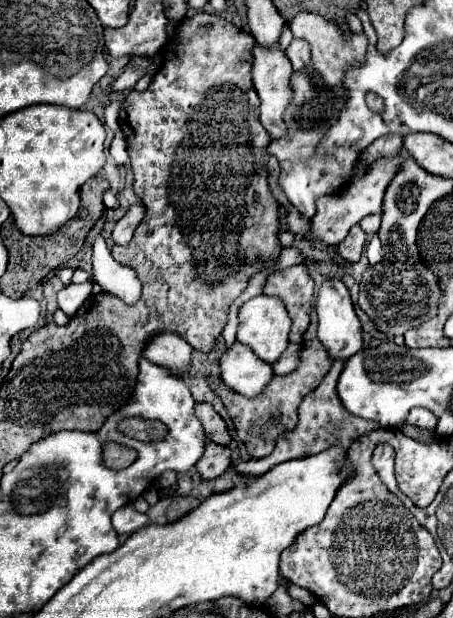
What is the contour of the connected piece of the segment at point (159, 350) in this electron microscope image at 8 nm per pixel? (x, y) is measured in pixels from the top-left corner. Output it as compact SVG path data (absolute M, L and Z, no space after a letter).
M160 332L158 336L150 338L146 348L142 350L142 356L146 360L170 368L178 376L186 370L186 366L190 366L190 354L192 346L174 332Z

